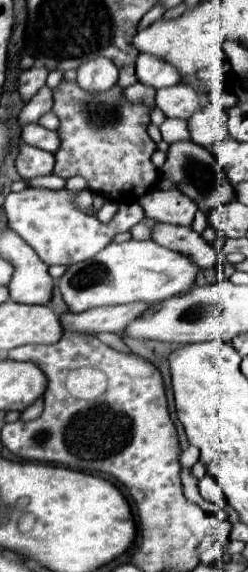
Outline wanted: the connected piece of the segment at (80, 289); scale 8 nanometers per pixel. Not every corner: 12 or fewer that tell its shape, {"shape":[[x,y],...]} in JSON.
{"shape":[[155,241],[111,243],[57,281],[71,313],[157,303],[197,265]]}

